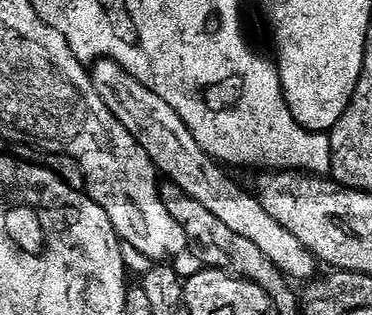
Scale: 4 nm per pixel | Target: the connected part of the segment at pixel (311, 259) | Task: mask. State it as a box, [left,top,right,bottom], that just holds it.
[89,60,320,282]

